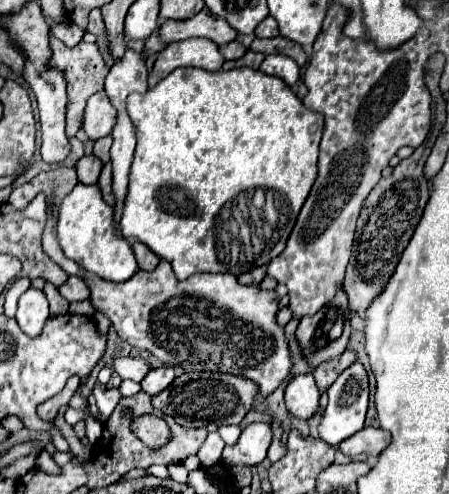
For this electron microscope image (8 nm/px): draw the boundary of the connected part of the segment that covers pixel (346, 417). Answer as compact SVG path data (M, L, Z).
M353 362L329 388L329 404L321 416L319 424L319 438L331 446L339 446L345 438L359 432L365 424L365 412L367 412L367 400L369 400L369 382L367 372L359 362Z

